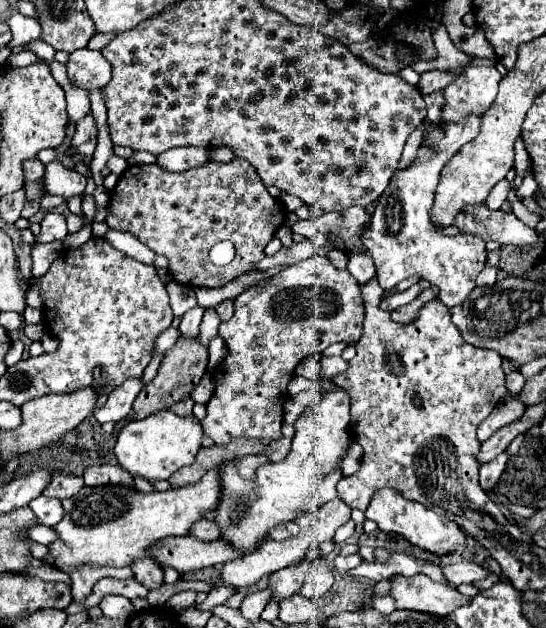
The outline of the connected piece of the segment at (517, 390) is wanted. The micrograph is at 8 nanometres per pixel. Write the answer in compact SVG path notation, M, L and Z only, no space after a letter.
M520 371L506 375L506 389L508 389L508 394L514 395L514 397L520 395L522 393L522 383L526 383L526 379L522 377Z

